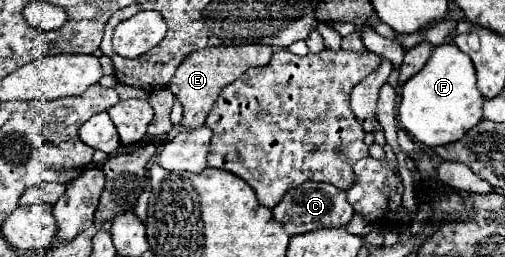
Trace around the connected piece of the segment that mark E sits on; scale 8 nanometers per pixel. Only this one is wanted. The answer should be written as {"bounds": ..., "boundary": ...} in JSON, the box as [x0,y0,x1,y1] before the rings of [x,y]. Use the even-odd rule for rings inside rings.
{"bounds":[169,44,273,128],"boundary":[[[241,44],[241,46],[219,46],[219,48],[205,48],[191,52],[181,66],[177,68],[173,80],[169,82],[171,92],[177,96],[177,100],[183,106],[183,120],[181,124],[185,128],[201,128],[205,124],[205,118],[217,100],[219,92],[231,84],[237,76],[241,76],[245,70],[255,66],[269,64],[273,56],[273,48],[265,44]]]}

